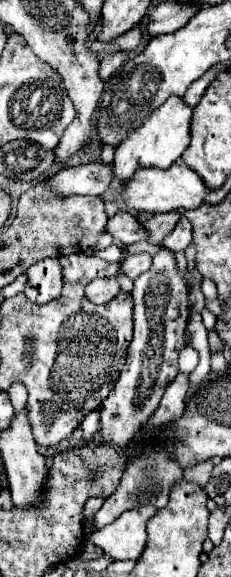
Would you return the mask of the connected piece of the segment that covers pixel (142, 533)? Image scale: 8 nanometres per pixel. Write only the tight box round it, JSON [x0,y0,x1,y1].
[89,505,157,559]

